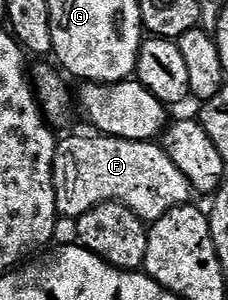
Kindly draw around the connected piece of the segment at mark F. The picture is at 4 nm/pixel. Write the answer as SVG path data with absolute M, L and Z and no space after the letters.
M91 135L68 137L56 146L54 157L54 195L60 217L79 218L107 201L119 201L144 222L162 219L171 209L193 200L191 183L174 165L174 159L156 141L127 141L117 137Z

